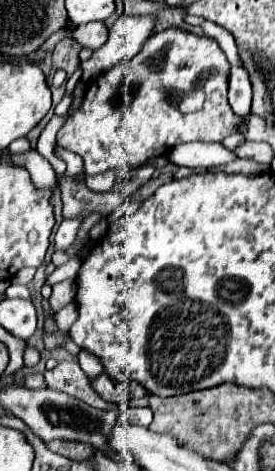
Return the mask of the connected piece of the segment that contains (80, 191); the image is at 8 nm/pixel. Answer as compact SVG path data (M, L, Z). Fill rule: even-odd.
M62 174L58 178L58 186L62 190L64 218L78 216L82 210L110 214L126 198L122 192L106 192L106 194L92 192L90 188L86 188L84 174L80 174L80 176L66 176L66 174Z

